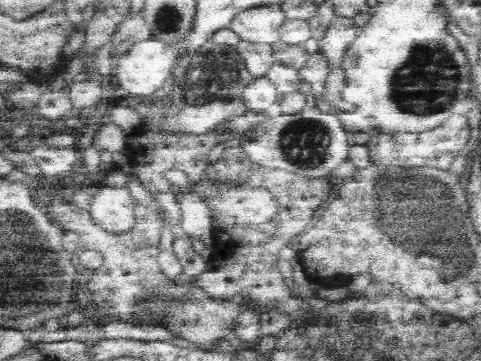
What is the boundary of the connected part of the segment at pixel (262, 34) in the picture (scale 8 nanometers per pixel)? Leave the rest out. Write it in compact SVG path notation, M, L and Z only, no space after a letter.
M271 4L240 12L233 18L229 29L239 36L239 40L271 45L279 40L279 30L285 19L281 5Z

